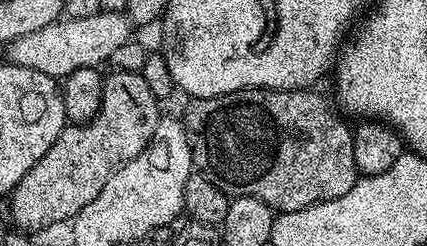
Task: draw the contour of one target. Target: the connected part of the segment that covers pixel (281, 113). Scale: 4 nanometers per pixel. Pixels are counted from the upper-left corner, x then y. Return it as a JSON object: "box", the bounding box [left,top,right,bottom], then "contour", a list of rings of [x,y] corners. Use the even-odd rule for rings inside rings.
{"box":[181,89,361,213],"contour":[[[238,89],[235,93],[226,93],[213,99],[194,98],[190,102],[191,106],[181,113],[183,126],[187,128],[192,166],[202,173],[205,179],[209,179],[209,183],[213,183],[222,193],[227,194],[228,198],[261,199],[270,209],[279,213],[301,211],[305,207],[313,207],[329,199],[341,199],[341,195],[353,191],[355,182],[361,176],[357,171],[357,163],[353,163],[353,129],[350,124],[347,126],[348,118],[334,104],[331,106],[321,94],[315,92],[319,91],[311,89]]]}

